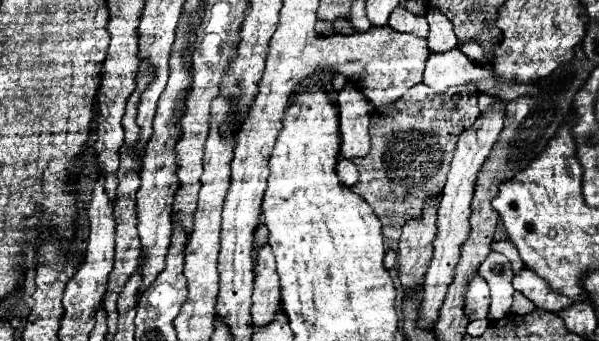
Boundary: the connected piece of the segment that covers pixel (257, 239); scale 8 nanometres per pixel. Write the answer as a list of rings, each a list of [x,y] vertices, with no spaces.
[[[262,220],[258,222],[258,232],[254,232],[254,264],[256,264],[256,256],[258,256],[258,248],[262,248],[262,244],[268,242],[268,232],[266,232],[266,224],[262,224]]]

